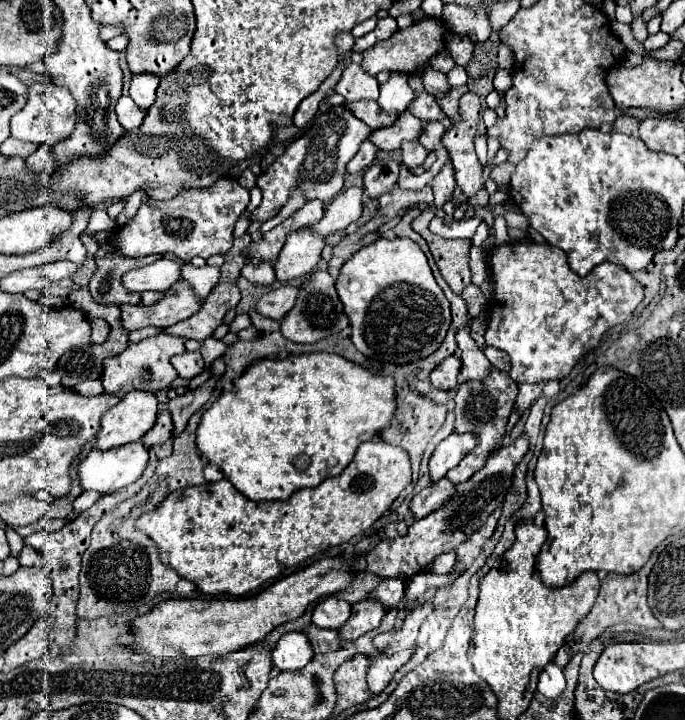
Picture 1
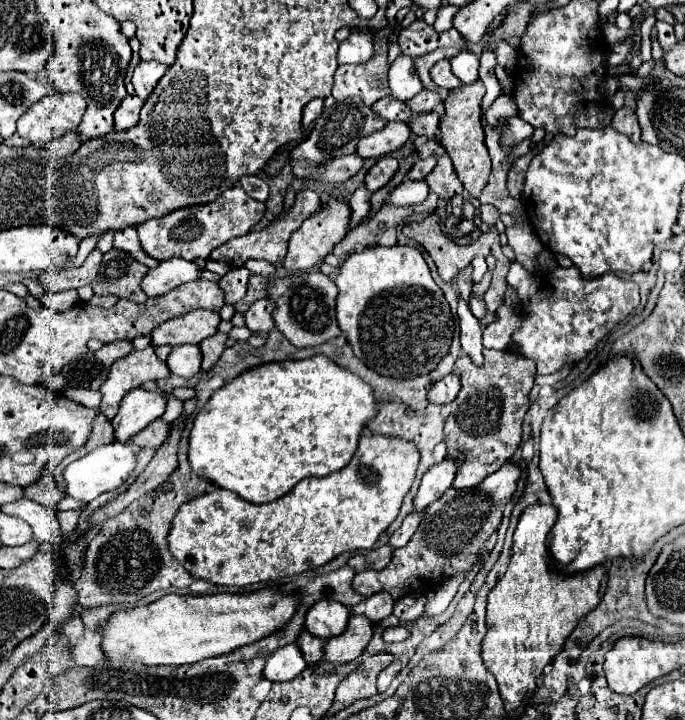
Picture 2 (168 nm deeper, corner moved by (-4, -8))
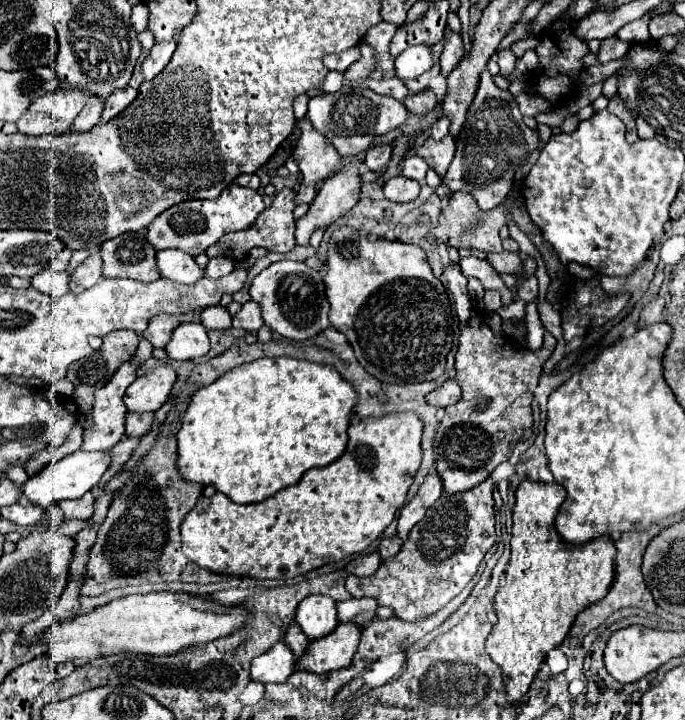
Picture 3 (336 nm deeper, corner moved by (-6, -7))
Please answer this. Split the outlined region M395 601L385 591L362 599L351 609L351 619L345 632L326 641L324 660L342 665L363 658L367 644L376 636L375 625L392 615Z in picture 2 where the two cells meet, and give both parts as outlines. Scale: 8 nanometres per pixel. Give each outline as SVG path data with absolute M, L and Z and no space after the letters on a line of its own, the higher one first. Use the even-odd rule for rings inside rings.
M379 592L362 599L351 609L351 613L352 615L366 616L376 625L392 615L395 601L389 592Z
M351 615L345 632L326 641L324 660L332 664L345 664L365 656L365 648L374 634L374 622L366 616Z

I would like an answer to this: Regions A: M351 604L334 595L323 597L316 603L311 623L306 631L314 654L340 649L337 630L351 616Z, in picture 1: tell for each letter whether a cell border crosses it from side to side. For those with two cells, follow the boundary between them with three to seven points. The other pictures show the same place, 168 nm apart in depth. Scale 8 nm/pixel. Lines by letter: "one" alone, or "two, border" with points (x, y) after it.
A: two, border (311, 623), (321, 628), (329, 628), (336, 631)

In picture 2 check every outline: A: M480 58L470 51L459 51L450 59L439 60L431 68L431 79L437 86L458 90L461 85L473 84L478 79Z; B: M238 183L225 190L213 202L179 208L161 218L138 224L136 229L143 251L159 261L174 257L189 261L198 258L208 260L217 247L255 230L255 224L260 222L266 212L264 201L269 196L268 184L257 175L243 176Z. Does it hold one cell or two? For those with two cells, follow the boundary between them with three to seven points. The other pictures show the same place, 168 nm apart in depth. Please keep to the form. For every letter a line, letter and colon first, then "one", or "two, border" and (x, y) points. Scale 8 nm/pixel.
A: two, border (450, 59), (450, 69), (462, 84)
B: two, border (239, 184), (248, 195), (263, 202)

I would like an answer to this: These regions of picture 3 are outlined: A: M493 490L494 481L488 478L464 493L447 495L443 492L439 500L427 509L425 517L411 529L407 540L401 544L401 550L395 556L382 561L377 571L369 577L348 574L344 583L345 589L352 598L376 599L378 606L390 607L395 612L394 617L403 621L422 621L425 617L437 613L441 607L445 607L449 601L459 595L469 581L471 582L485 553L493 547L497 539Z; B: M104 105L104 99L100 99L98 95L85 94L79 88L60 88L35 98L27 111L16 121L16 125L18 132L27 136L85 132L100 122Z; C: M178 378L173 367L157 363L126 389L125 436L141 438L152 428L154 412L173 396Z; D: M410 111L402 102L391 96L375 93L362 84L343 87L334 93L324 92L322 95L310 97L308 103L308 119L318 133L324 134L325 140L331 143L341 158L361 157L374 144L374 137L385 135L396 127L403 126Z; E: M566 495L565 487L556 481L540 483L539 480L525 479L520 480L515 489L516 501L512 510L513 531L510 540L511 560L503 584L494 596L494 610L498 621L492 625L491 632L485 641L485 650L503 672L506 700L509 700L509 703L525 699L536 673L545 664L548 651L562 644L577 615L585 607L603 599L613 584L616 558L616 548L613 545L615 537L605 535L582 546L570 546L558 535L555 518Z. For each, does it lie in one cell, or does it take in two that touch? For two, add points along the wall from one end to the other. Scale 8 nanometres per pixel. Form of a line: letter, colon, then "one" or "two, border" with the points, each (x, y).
A: one
B: two, border (88, 94), (84, 107), (75, 117), (69, 128), (70, 131)
C: two, border (126, 410), (128, 409), (136, 413), (146, 411), (153, 413)
D: two, border (324, 134), (329, 132), (340, 135), (370, 134), (374, 136)
E: one

